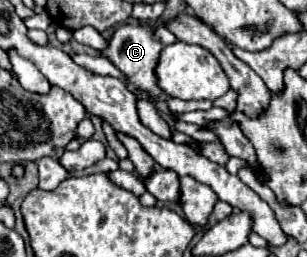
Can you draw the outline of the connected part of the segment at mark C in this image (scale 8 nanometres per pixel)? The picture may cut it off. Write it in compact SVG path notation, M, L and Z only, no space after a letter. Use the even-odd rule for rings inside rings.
M124 24L120 28L116 28L114 36L108 42L108 48L102 52L102 56L106 56L118 70L122 70L128 76L128 90L132 94L136 94L138 98L148 98L148 96L156 96L160 100L166 100L168 96L158 88L156 84L156 74L154 68L158 64L158 54L162 50L162 44L154 38L154 30L150 26L142 26L142 24Z

